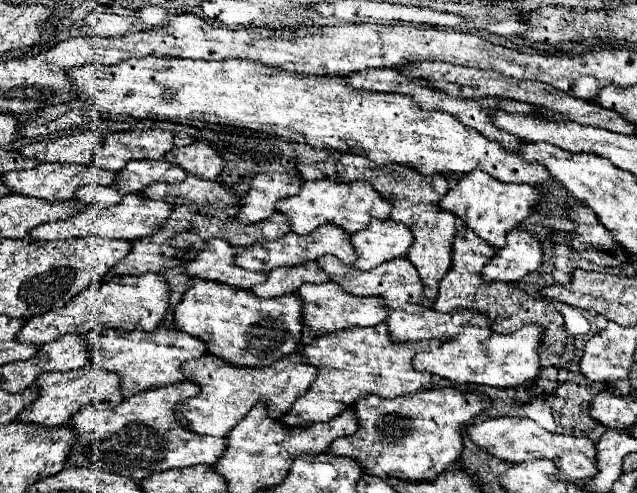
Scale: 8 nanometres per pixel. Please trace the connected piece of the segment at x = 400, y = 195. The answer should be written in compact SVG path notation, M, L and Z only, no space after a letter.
M341 154L337 160L337 178L339 180L367 180L377 192L383 192L389 200L393 200L393 212L391 218L395 222L409 224L413 230L415 242L407 252L407 258L415 264L415 268L421 274L421 280L425 284L425 300L421 302L423 306L433 306L437 284L451 266L451 244L453 236L457 232L455 226L455 214L443 210L439 202L443 196L449 192L449 182L445 176L435 174L435 176L423 176L415 168L407 164L390 164L385 166L375 166L371 160L357 156L357 154Z

